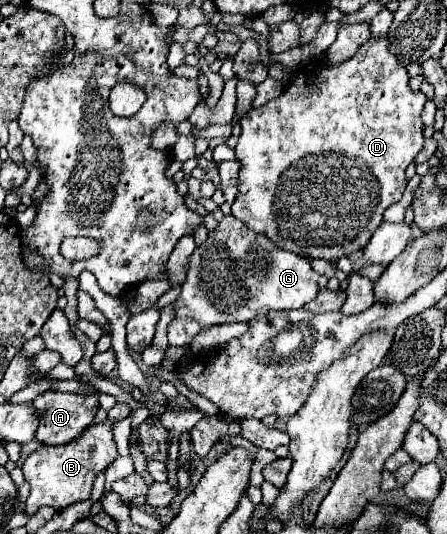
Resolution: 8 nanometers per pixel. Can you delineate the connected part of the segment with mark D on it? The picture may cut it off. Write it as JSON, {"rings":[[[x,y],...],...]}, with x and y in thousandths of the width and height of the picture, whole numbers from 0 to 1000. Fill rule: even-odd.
{"rings":[[[832,69],[828,77],[819,77],[783,110],[752,118],[747,125],[729,125],[729,118],[707,114],[702,122],[694,122],[689,129],[671,133],[658,148],[658,155],[617,185],[600,189],[586,200],[564,200],[555,212],[546,212],[537,219],[537,234],[541,234],[541,253],[532,260],[528,272],[528,294],[541,309],[537,316],[537,346],[532,346],[532,369],[519,384],[519,403],[528,410],[537,410],[550,425],[559,425],[573,436],[591,436],[604,451],[613,451],[622,463],[653,470],[662,478],[689,481],[689,485],[734,485],[734,489],[756,489],[761,481],[779,481],[796,470],[810,470],[819,463],[819,455],[828,455],[828,444],[837,440],[837,433],[846,429],[846,421],[855,418],[855,399],[868,384],[895,376],[899,361],[908,358],[908,335],[904,335],[904,320],[908,313],[926,301],[926,294],[940,287],[940,279],[949,275],[949,234],[940,227],[940,212],[949,193],[957,189],[953,178],[944,170],[922,170],[913,163],[917,140],[908,133],[908,125],[899,118],[890,118],[886,103],[872,99],[868,92],[868,69]]]}

